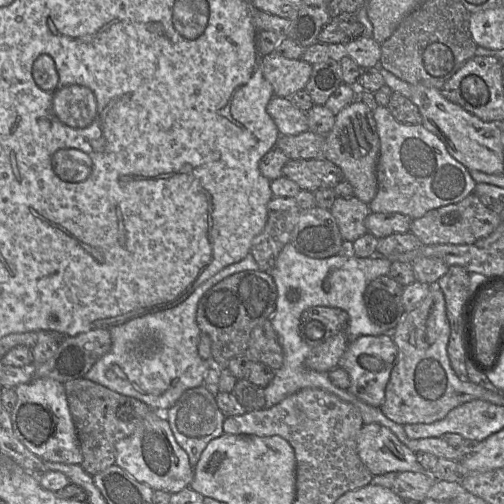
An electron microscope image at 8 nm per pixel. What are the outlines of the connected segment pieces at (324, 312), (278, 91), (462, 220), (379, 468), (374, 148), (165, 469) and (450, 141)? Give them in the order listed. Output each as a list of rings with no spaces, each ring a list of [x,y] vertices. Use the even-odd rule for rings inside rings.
[[[315,306],[302,312],[300,336],[312,348],[324,343],[330,337],[346,332],[349,316],[336,307]]]
[[[276,52],[262,58],[264,78],[272,85],[274,95],[289,98],[305,86],[312,72],[312,65],[304,60],[289,59]]]
[[[473,192],[461,201],[432,209],[420,218],[413,219],[410,231],[423,245],[474,244],[492,234],[502,219],[498,213],[486,206]]]
[[[377,423],[364,424],[357,437],[357,452],[373,476],[388,472],[426,472],[417,461],[417,454],[406,447],[387,427]]]
[[[354,101],[335,115],[335,122],[325,138],[324,157],[337,165],[353,187],[353,194],[369,204],[378,190],[377,164],[380,139],[373,112],[363,101]]]
[[[151,410],[136,430],[116,445],[115,464],[130,474],[135,480],[155,490],[170,494],[189,487],[194,479],[187,452],[179,445],[166,420],[166,412]]]
[[[412,85],[410,99],[418,107],[422,125],[437,135],[449,153],[469,170],[500,175],[502,170],[501,122],[486,122],[471,114],[460,105],[446,99],[440,89],[424,85]]]

